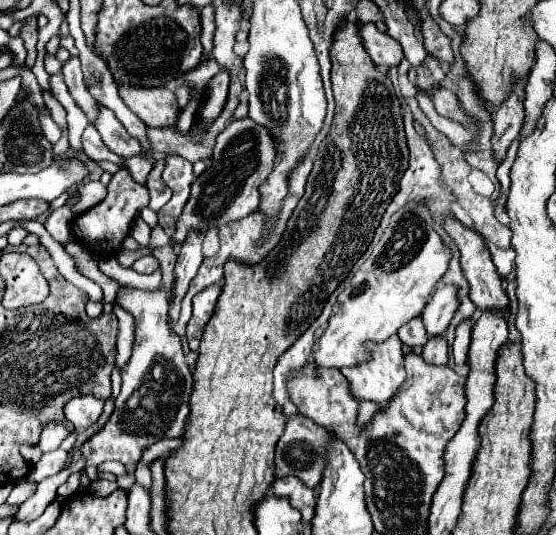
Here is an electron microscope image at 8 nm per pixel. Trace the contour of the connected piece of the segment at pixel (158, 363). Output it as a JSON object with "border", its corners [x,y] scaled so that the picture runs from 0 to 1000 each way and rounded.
{"border":[[[218,536],[210,563],[243,596],[239,660],[218,693],[221,720],[196,787],[185,794],[185,802],[164,813],[142,836],[142,843],[153,858],[149,880],[160,869],[178,873],[189,862],[214,862],[225,869],[228,890],[210,892],[210,905],[214,912],[228,916],[243,903],[239,884],[245,865],[268,832],[275,832],[286,817],[326,817],[333,809],[344,768],[340,742],[347,727],[347,705],[329,664],[326,634],[304,604],[300,548],[293,540],[264,548]]]}

